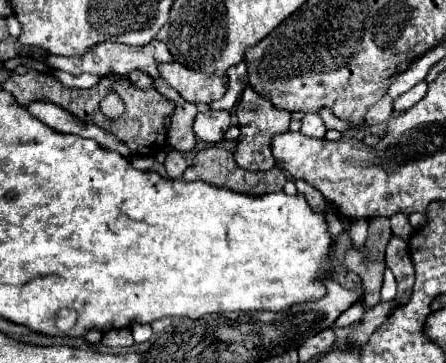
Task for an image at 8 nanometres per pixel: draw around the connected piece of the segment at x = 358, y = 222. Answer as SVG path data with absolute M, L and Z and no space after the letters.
M355 218L355 220L351 222L349 234L351 234L353 246L355 246L355 248L363 248L365 238L367 238L367 218Z

